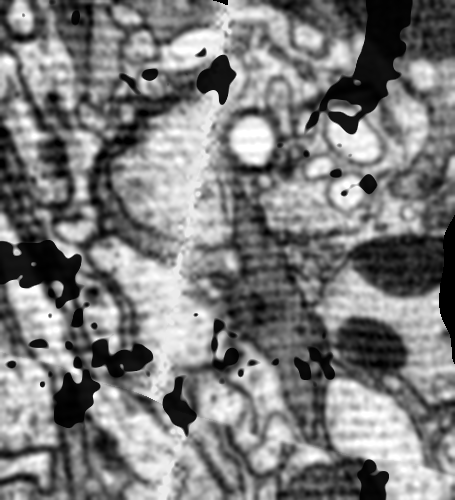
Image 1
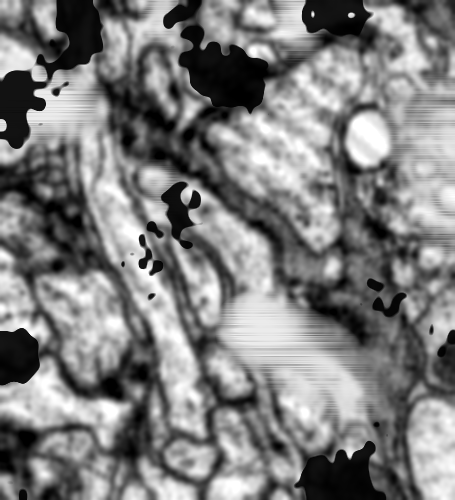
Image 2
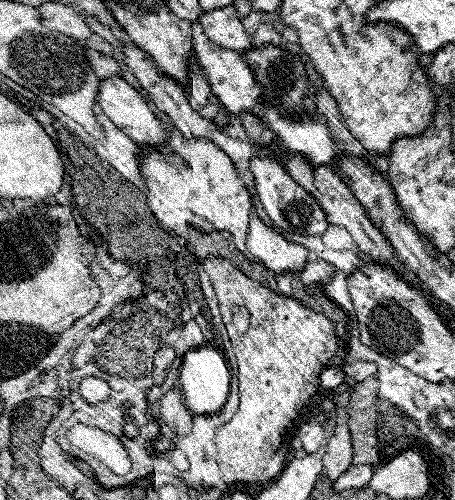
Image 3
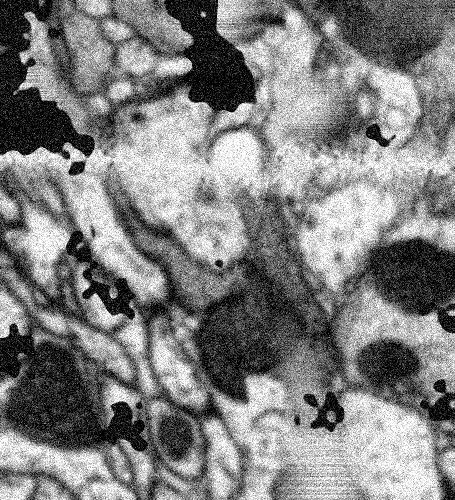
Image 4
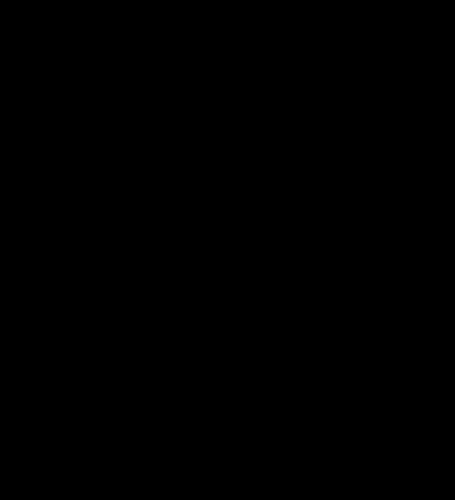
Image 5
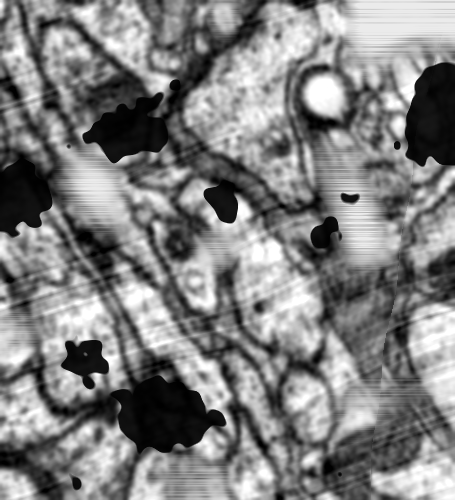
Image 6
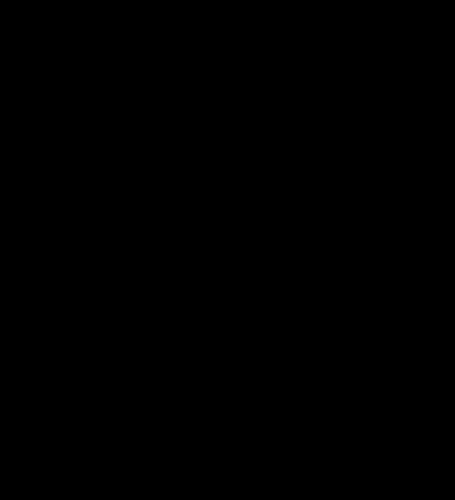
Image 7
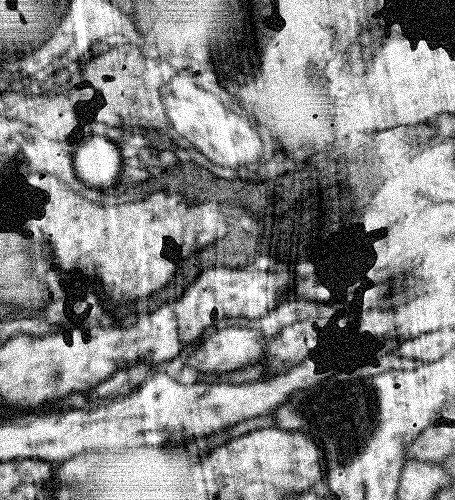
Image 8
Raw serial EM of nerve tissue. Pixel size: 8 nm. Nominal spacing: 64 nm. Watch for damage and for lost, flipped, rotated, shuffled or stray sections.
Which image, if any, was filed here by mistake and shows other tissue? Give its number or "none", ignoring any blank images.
none

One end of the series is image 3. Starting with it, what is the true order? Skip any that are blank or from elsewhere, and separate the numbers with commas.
3, 6, 1, 2, 8, 4

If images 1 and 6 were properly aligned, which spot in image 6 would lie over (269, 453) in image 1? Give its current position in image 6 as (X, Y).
(314, 420)

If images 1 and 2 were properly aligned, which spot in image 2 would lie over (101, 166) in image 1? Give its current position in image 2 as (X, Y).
(195, 128)

